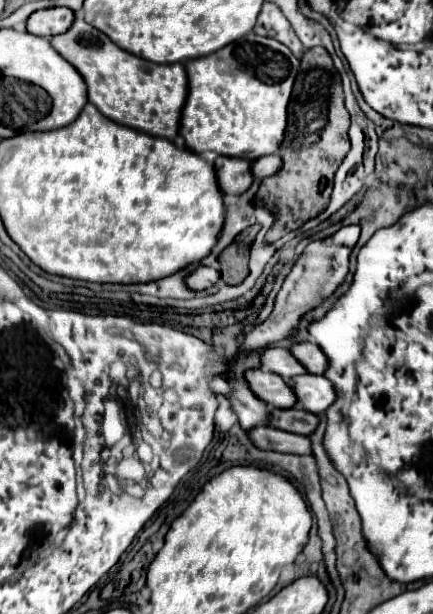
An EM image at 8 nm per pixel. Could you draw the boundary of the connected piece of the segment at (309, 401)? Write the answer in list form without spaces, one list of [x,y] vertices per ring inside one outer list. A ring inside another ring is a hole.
[[[295,375],[291,379],[297,405],[309,413],[321,415],[335,401],[335,389],[323,375]]]

